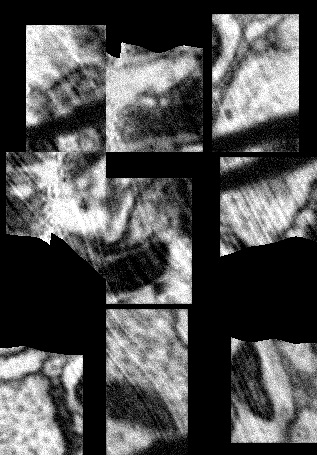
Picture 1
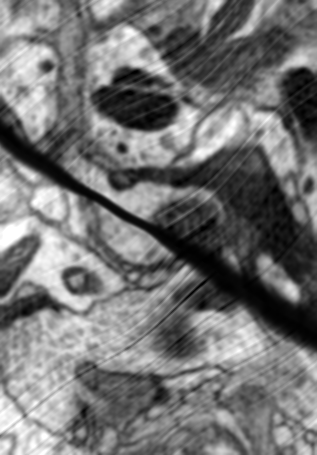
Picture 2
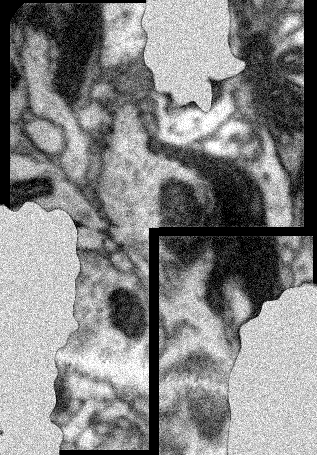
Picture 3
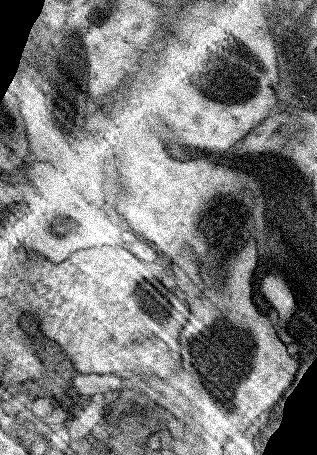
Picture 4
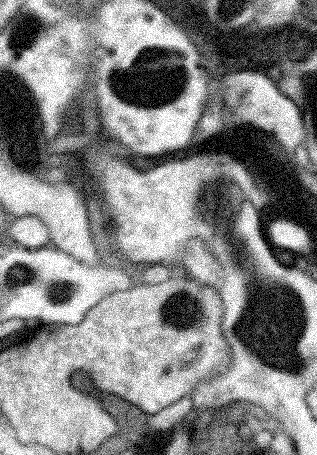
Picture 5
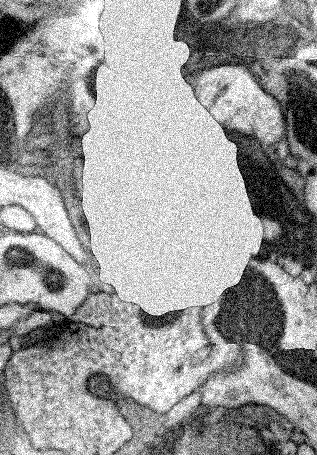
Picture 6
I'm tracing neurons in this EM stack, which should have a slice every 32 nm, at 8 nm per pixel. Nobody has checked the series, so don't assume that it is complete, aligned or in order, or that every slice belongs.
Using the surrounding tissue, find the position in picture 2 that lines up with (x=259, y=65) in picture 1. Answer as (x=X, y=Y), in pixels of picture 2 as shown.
(x=104, y=219)

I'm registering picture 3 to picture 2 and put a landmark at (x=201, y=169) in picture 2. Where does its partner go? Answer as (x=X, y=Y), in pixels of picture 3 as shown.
(x=211, y=160)

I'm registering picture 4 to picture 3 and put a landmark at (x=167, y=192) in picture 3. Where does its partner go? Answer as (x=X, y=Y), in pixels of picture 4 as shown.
(x=217, y=202)

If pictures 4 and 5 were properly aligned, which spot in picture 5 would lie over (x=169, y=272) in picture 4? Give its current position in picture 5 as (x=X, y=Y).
(x=188, y=277)

